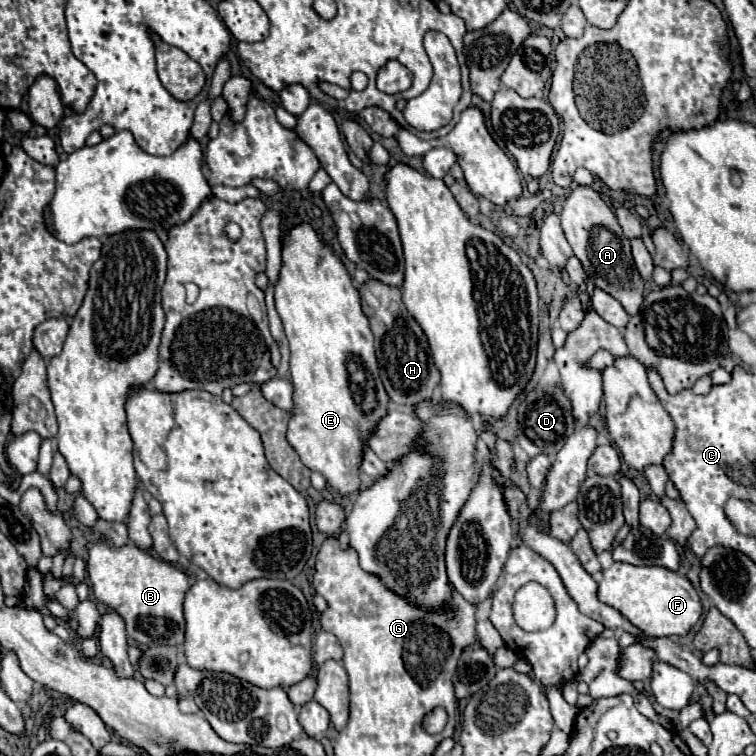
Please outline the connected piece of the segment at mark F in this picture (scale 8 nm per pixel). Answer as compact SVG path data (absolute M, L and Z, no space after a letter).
M612 563L602 573L604 573L604 577L598 583L598 599L602 603L614 607L616 611L620 611L634 627L638 627L648 637L676 637L676 635L682 637L698 623L698 619L702 615L702 605L700 605L700 597L698 597L696 589L680 573L674 573L664 567L656 567L656 565L654 567L636 567L630 563Z

